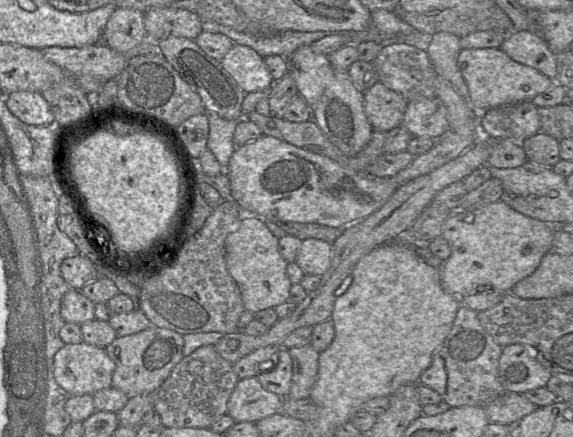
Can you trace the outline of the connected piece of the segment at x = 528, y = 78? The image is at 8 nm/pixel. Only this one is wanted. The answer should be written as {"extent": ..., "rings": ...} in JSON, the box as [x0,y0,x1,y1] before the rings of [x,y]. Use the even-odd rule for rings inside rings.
{"extent":[458,48,557,112],"rings":[[[500,48],[461,49],[458,65],[468,86],[469,102],[478,112],[531,101],[557,84],[537,69],[516,62]]]}

